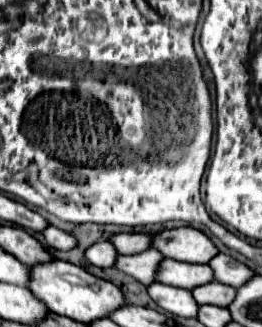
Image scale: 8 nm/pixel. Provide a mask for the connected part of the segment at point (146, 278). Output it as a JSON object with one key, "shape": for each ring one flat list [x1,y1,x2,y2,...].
{"shape":[[147,249,145,253,139,253,139,255,117,257,113,267,135,277,143,285,151,285,153,283,153,269,157,269,157,261,161,261,161,259,163,259,163,255,159,251]]}

